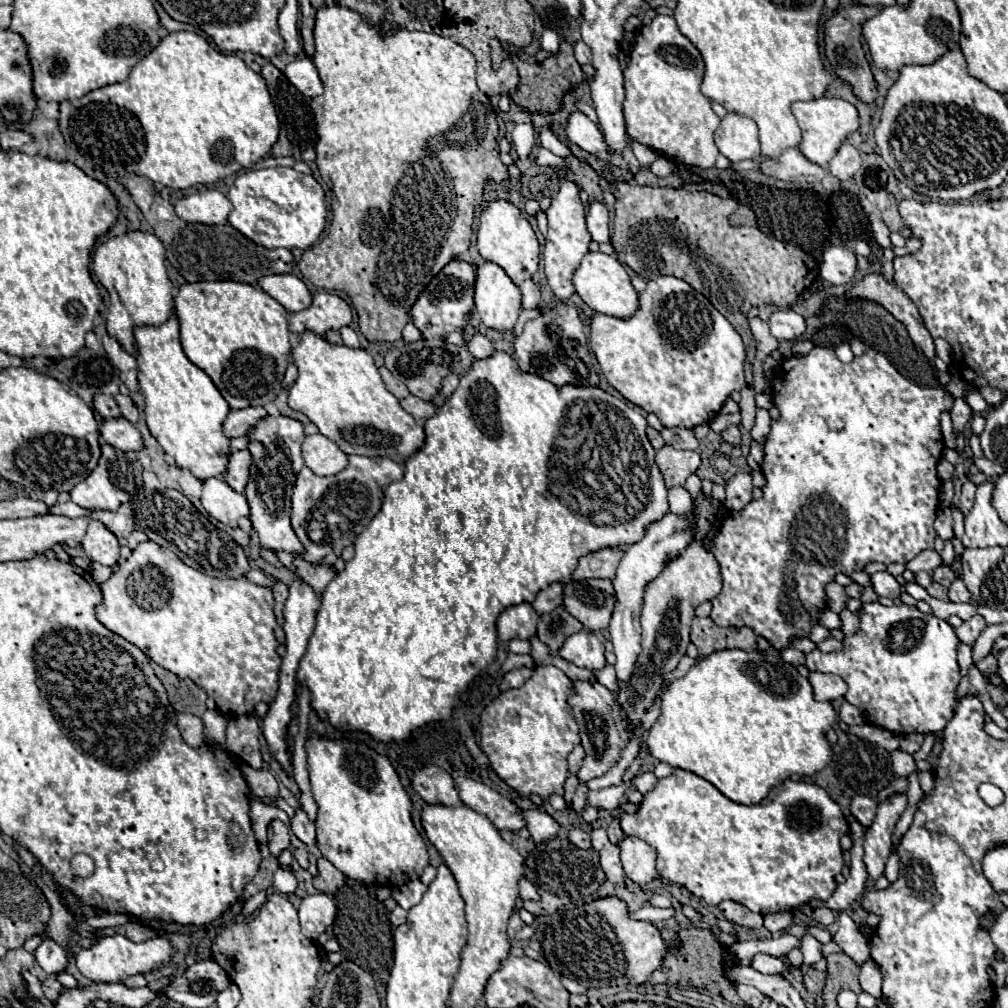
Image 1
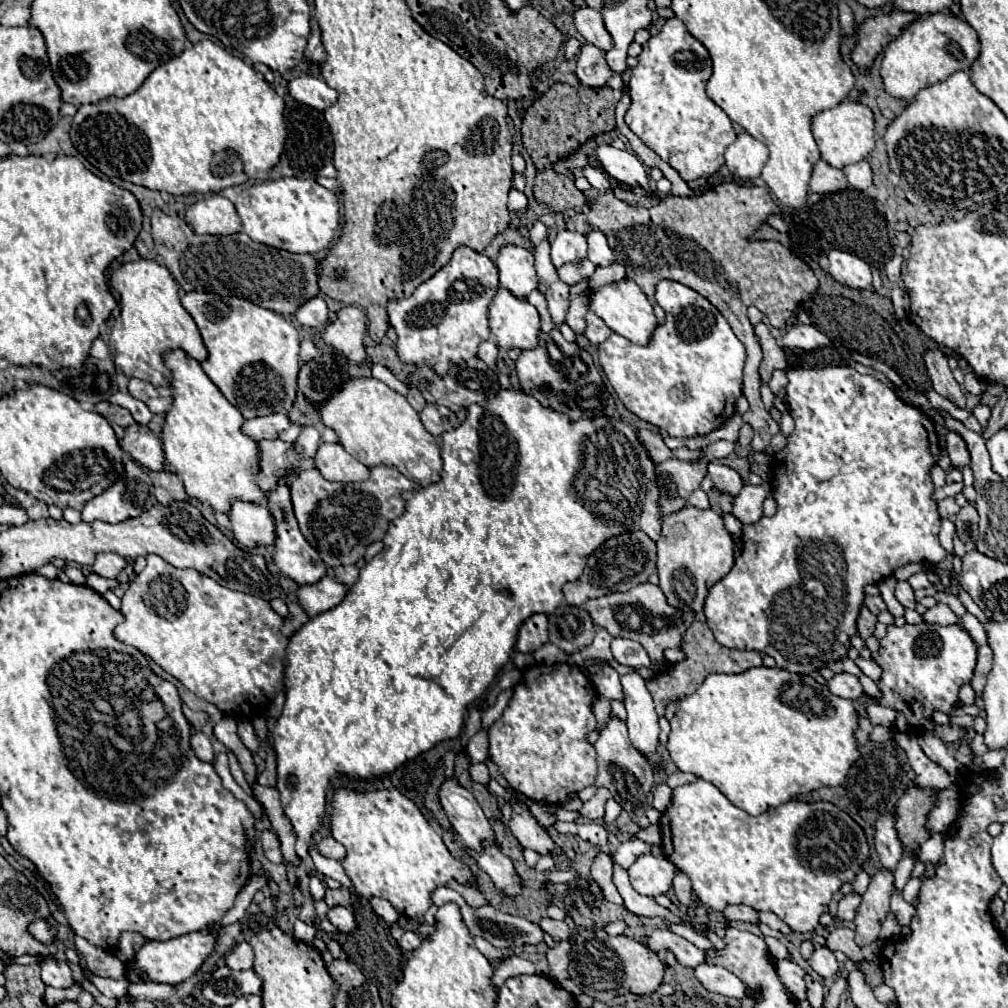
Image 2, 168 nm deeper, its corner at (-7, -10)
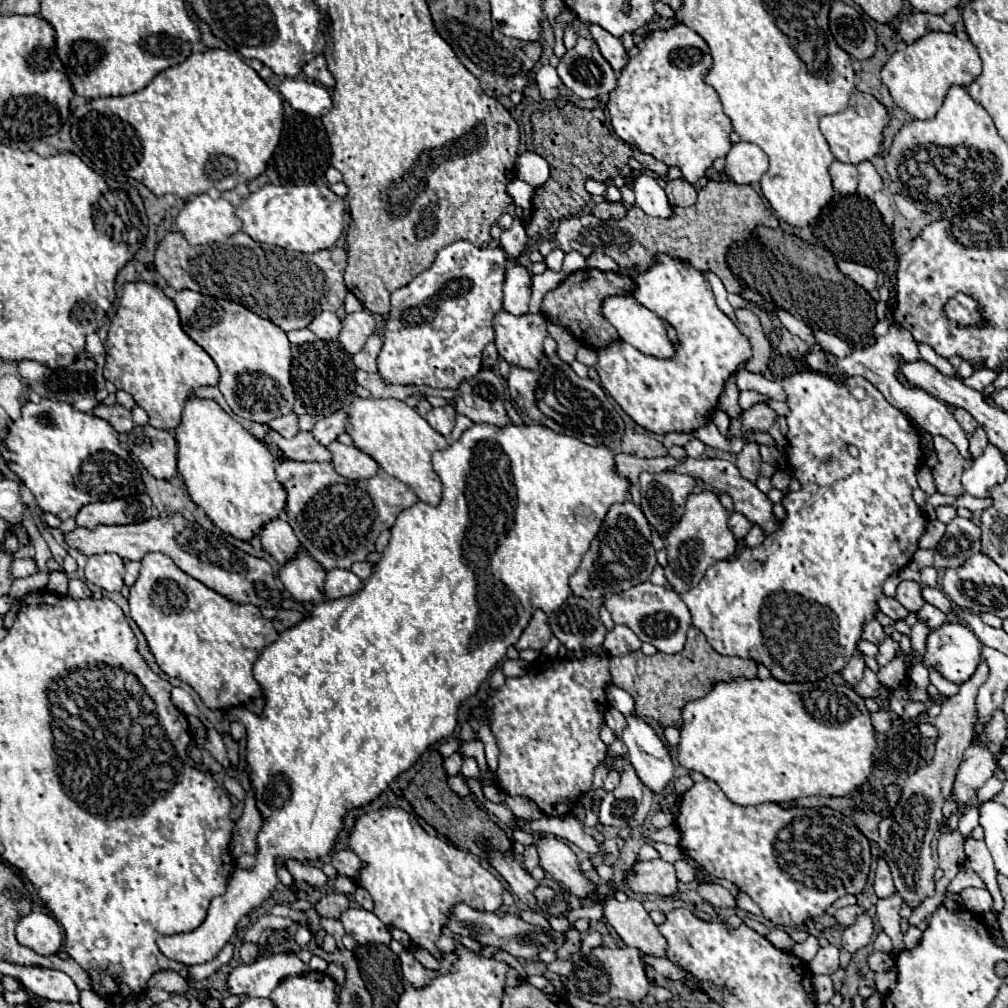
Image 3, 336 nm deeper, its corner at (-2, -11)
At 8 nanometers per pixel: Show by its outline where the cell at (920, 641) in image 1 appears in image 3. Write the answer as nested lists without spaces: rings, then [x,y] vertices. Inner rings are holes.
[[[944,623],[926,639],[926,667],[934,665],[952,683],[964,683],[982,661],[982,643],[962,623]]]

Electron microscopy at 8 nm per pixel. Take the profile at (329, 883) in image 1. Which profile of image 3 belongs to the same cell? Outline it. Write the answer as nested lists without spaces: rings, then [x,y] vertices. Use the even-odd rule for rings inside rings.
[[[326,893],[314,907],[322,917],[330,917],[330,919],[338,919],[342,915],[342,911],[346,911],[350,905],[348,897],[342,893]]]

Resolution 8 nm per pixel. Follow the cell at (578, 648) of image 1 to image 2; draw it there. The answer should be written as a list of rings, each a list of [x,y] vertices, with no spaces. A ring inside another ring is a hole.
[[[593,664],[589,668],[585,668],[585,674],[589,678],[589,682],[595,686],[595,690],[599,694],[603,694],[607,700],[623,700],[623,692],[621,692],[621,682],[619,682],[619,674],[607,666],[607,664]]]

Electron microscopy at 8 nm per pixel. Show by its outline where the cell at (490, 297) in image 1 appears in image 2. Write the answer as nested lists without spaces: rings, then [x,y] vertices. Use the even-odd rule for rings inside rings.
[[[499,288],[489,304],[489,328],[501,348],[527,350],[537,346],[539,314],[527,300]]]

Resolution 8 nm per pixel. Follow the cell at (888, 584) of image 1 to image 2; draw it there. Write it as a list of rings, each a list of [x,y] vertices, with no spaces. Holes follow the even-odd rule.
[[[897,582],[895,596],[905,608],[915,608],[915,596],[913,596],[913,590],[911,590],[911,586],[907,582]]]

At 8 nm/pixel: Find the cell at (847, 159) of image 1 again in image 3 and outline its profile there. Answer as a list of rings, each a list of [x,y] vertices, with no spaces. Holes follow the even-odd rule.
[[[864,161],[858,165],[858,179],[860,179],[858,193],[862,197],[874,197],[874,193],[884,187],[882,177],[878,175],[878,171],[874,169],[874,165],[870,161]]]

